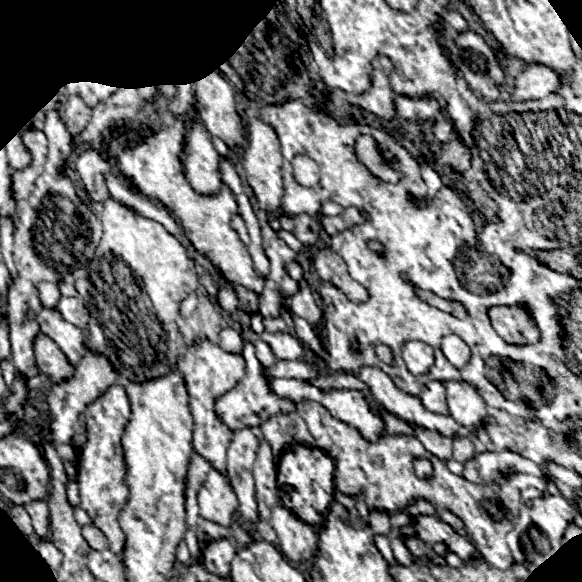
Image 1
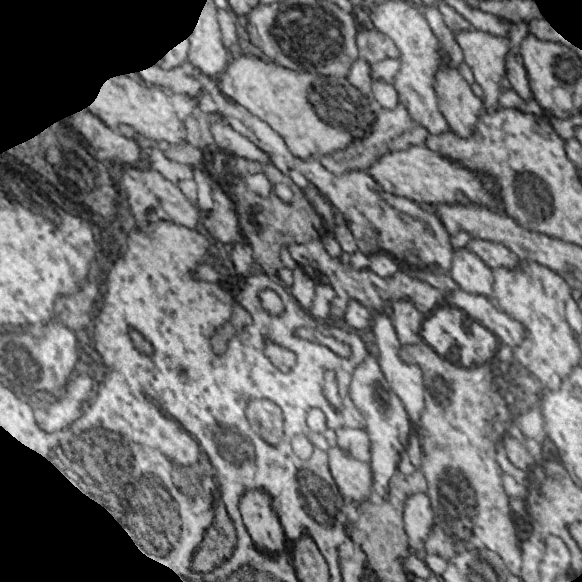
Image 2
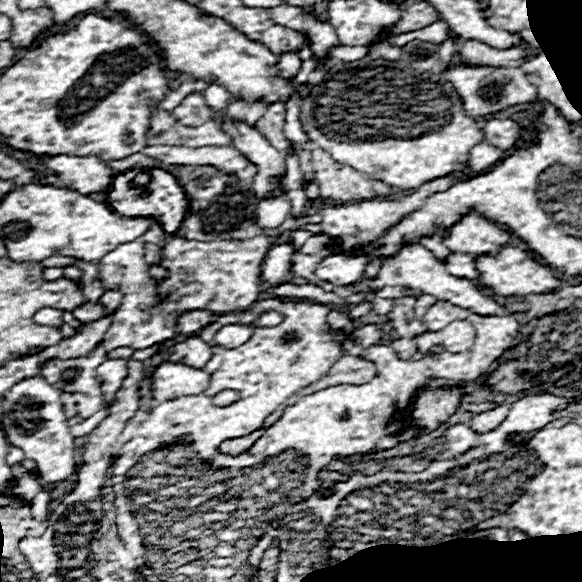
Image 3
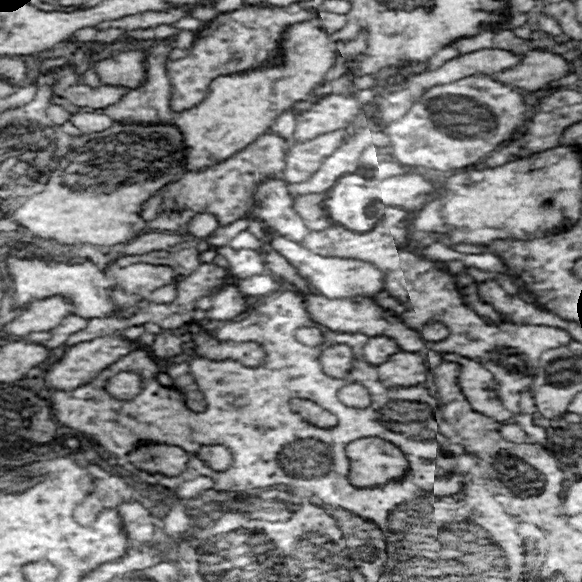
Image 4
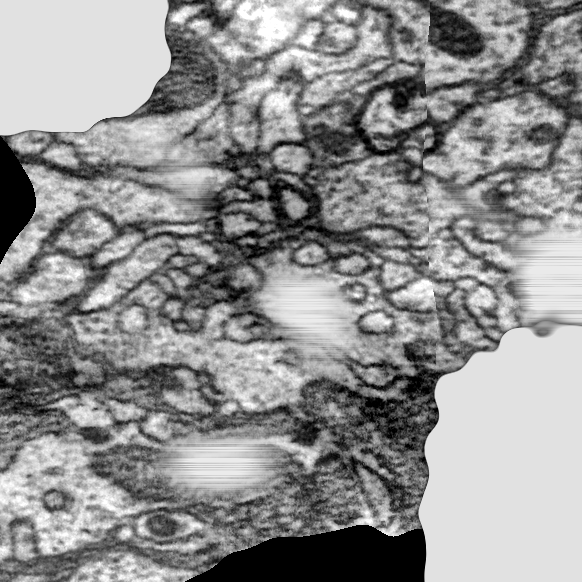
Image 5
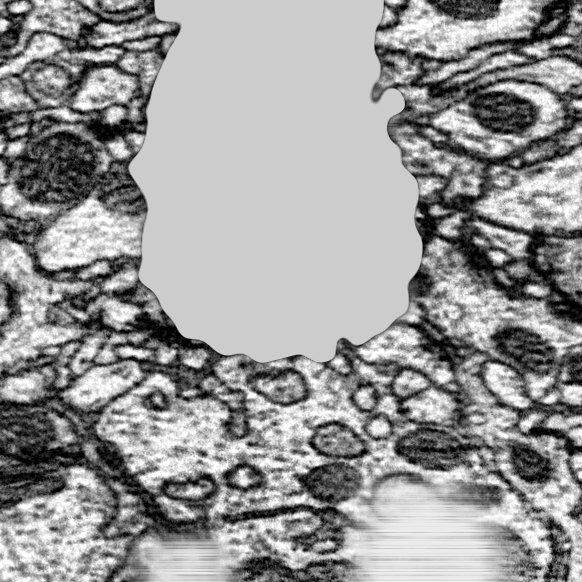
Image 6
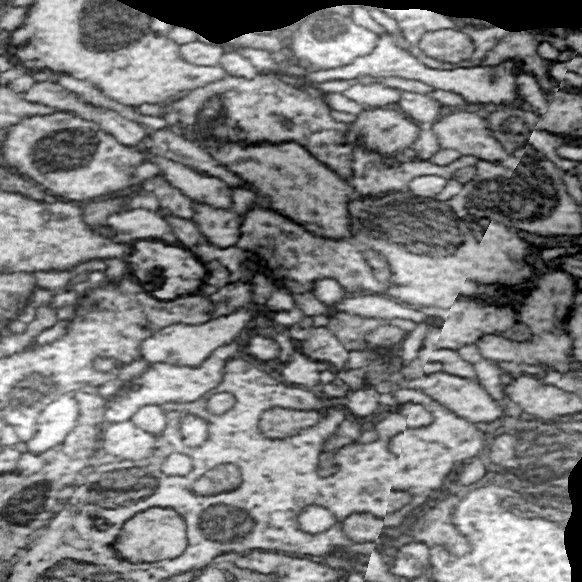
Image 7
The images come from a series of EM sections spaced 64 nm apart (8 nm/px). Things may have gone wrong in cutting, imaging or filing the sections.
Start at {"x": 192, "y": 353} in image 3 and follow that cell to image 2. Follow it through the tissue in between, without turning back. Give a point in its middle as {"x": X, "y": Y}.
{"x": 354, "y": 440}

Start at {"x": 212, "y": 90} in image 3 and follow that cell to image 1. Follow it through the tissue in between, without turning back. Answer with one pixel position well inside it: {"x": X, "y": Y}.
{"x": 198, "y": 469}

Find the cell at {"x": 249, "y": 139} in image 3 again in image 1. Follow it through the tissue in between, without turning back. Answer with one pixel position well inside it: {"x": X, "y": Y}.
{"x": 251, "y": 402}

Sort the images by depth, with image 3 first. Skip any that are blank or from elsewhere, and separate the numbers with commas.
3, 5, 1, 4, 7, 6, 2

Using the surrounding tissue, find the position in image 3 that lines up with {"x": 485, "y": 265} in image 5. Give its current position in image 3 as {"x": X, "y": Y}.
{"x": 97, "y": 343}

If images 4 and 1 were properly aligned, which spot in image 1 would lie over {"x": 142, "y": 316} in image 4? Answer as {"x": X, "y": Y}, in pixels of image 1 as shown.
{"x": 264, "y": 230}

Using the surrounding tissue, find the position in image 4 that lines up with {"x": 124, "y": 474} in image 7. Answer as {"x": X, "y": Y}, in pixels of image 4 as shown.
{"x": 406, "y": 406}

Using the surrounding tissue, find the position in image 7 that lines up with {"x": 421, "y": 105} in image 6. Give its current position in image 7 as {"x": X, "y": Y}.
{"x": 144, "y": 144}

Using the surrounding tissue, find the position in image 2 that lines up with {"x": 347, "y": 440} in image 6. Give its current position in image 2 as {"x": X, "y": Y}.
{"x": 275, "y": 429}

